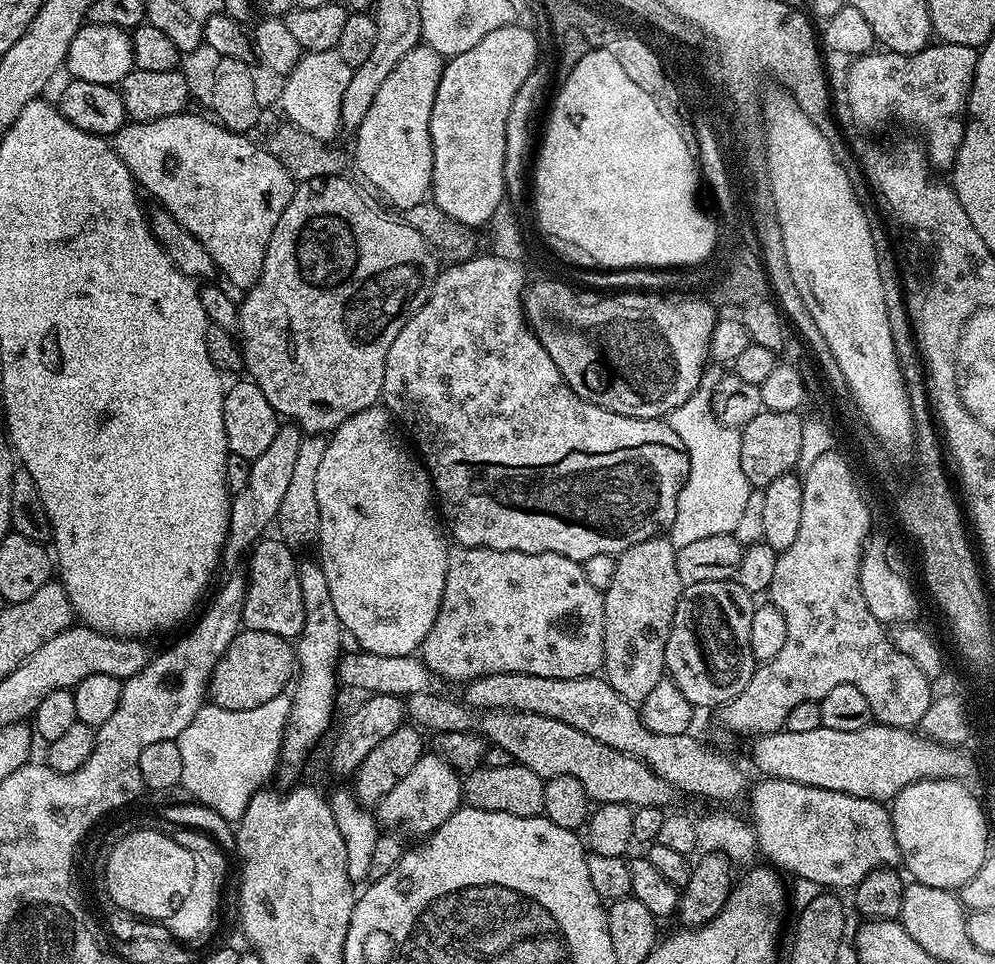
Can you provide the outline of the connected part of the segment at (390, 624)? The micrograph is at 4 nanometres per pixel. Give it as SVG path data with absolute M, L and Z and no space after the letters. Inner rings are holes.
M373 406L362 410L358 414L354 414L346 422L339 424L331 435L327 437L325 454L322 457L322 462L319 463L317 482L315 483L318 514L320 515L318 531L320 556L318 555L318 563L326 574L327 584L330 585L330 599L334 602L334 610L340 619L341 629L347 635L349 632L360 643L357 645L365 652L373 652L380 655L410 656L423 645L426 634L430 634L430 626L434 626L434 618L438 614L440 603L442 602L442 590L446 586L446 568L448 566L450 544L442 531L442 524L438 519L437 509L434 507L432 477L429 476L427 467L414 455L413 449L411 447L408 449L404 445L405 437L402 435L402 432L402 437L400 437L399 431L401 432L401 429L398 427L397 421L387 408Z

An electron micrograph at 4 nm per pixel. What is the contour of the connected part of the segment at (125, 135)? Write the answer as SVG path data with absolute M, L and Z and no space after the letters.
M185 110L173 116L163 116L157 120L142 122L141 124L135 122L125 123L124 127L114 137L114 147L117 154L122 158L122 162L126 162L126 166L130 170L132 177L136 179L137 185L145 193L148 191L156 199L155 203L159 207L166 209L179 224L186 230L190 230L190 234L194 234L194 238L198 238L198 242L202 242L204 249L210 254L212 260L215 261L217 269L222 273L222 276L224 272L225 278L229 280L227 283L233 289L236 287L240 288L239 290L247 290L260 277L268 243L274 234L274 226L278 226L278 218L282 218L282 210L286 210L286 206L290 202L294 191L294 181L292 175L286 170L286 166L282 166L282 162L278 158L274 158L274 154L270 154L267 147L261 146L259 143L256 145L254 141L248 140L252 138L249 138L247 135L232 132L215 119L209 118L207 115L205 116L195 116L192 110Z

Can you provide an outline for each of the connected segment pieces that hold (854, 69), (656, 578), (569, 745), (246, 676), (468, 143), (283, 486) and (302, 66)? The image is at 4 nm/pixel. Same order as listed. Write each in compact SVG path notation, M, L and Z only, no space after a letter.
M943 42L929 43L928 47L924 48L920 52L914 53L912 56L904 56L901 52L889 52L887 50L873 50L866 56L857 56L851 61L852 64L848 68L848 77L844 80L844 88L848 91L848 104L852 107L852 112L865 124L868 128L876 128L879 124L884 123L890 119L891 116L896 116L900 112L900 116L908 124L917 124L918 127L924 131L924 140L928 143L926 146L926 155L933 165L944 164L944 166L950 166L956 161L956 155L960 149L960 143L964 137L964 125L966 123L966 117L968 115L968 95L972 89L972 83L974 82L974 74L976 73L976 57L978 55L977 49L970 46L958 46L957 44L945 44Z
M663 535L652 536L648 540L638 542L634 546L630 546L625 552L616 556L616 565L614 566L614 579L611 580L610 586L604 593L604 663L602 665L603 675L607 682L617 691L625 700L631 702L639 702L646 698L646 694L650 694L650 690L654 690L654 686L658 686L658 682L665 679L666 669L664 666L664 655L666 654L666 642L668 635L672 629L672 619L676 613L676 607L680 601L682 585L678 578L678 566L676 565L676 548L672 545L671 539L665 538Z
M490 708L479 713L478 732L489 745L508 750L513 761L538 774L544 781L555 776L573 776L582 782L589 801L601 804L626 804L641 808L664 808L672 800L674 788L658 776L644 761L630 753L598 742L582 730L542 714Z
M244 628L230 642L226 654L208 679L207 699L226 710L251 710L283 693L293 683L298 661L293 645L278 634Z
M513 22L486 34L486 38L482 38L478 46L470 46L466 54L451 57L440 75L434 110L430 114L433 158L430 200L459 224L477 226L486 223L499 210L500 203L504 204L506 200L503 178L506 120L519 87L538 65L536 36L530 29L518 25Z
M291 422L281 423L278 434L270 441L270 446L258 458L251 461L252 469L246 490L231 497L228 509L228 537L222 553L223 563L236 564L240 555L247 553L265 535L268 527L277 523L279 507L286 495L290 478L293 477L294 462L297 461L298 448L302 437L301 429Z
M335 49L301 55L285 77L283 94L278 101L287 115L287 121L312 137L318 137L325 142L331 141L330 138L334 137L342 126L342 97L351 77L352 68L342 60Z

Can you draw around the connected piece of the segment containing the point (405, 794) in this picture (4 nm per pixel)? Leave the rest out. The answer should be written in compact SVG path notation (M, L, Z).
M425 754L410 766L410 774L406 774L406 778L402 778L402 782L398 782L398 786L375 805L374 816L385 829L405 828L420 836L416 838L424 838L442 826L442 822L446 822L446 818L450 818L461 804L462 780L457 771L440 754Z

